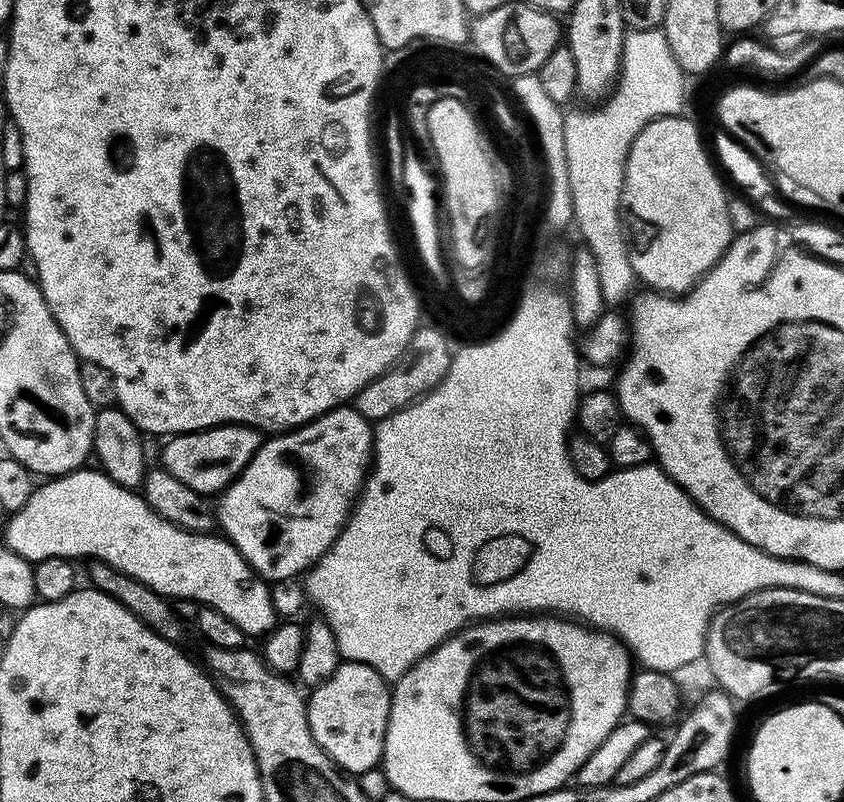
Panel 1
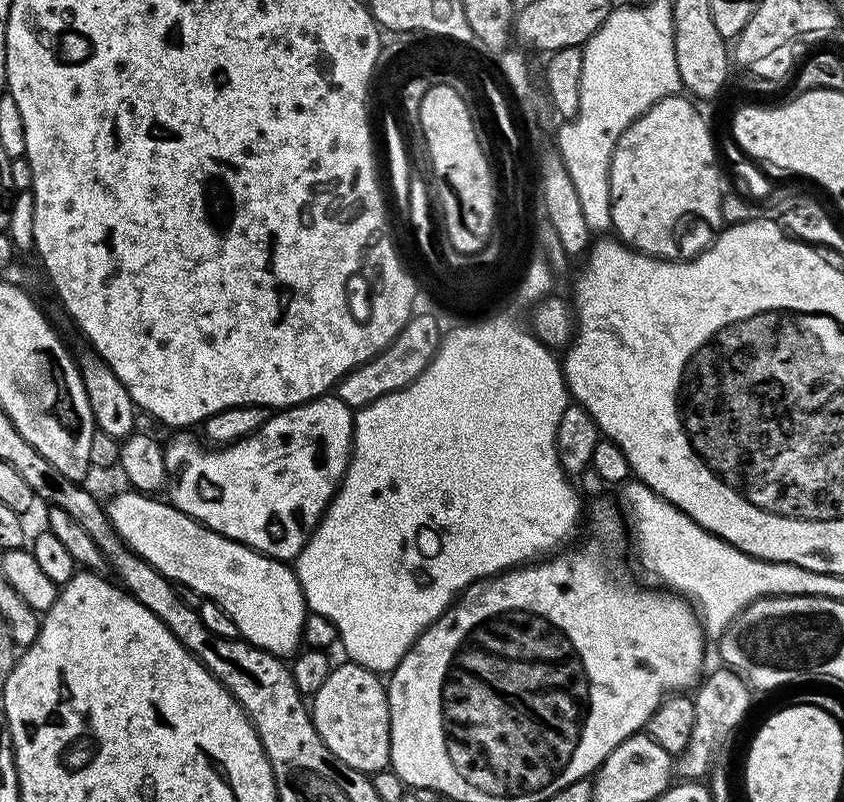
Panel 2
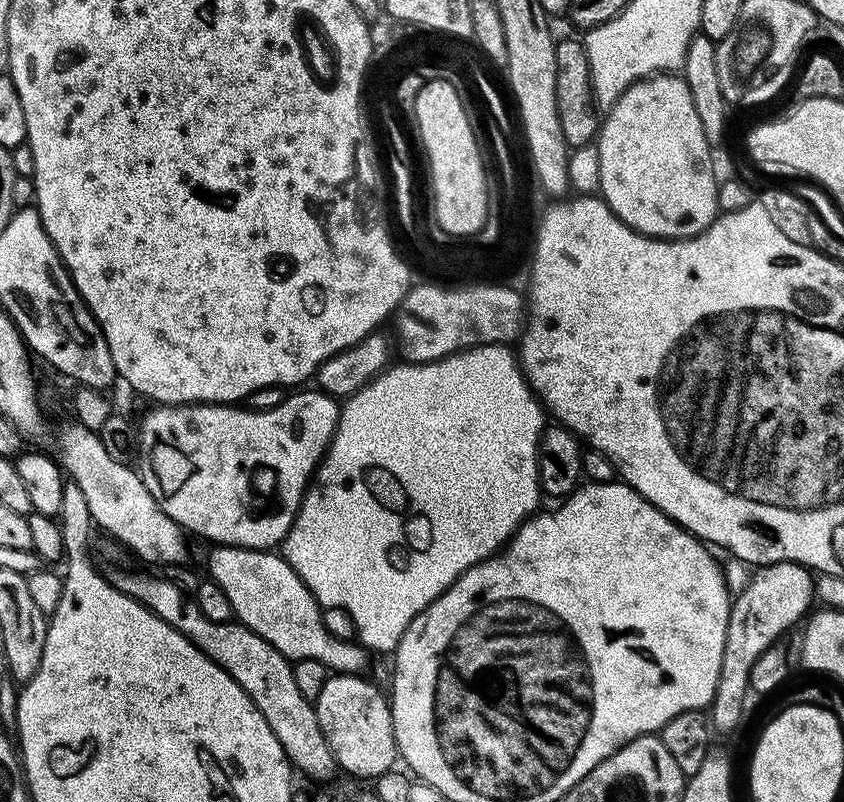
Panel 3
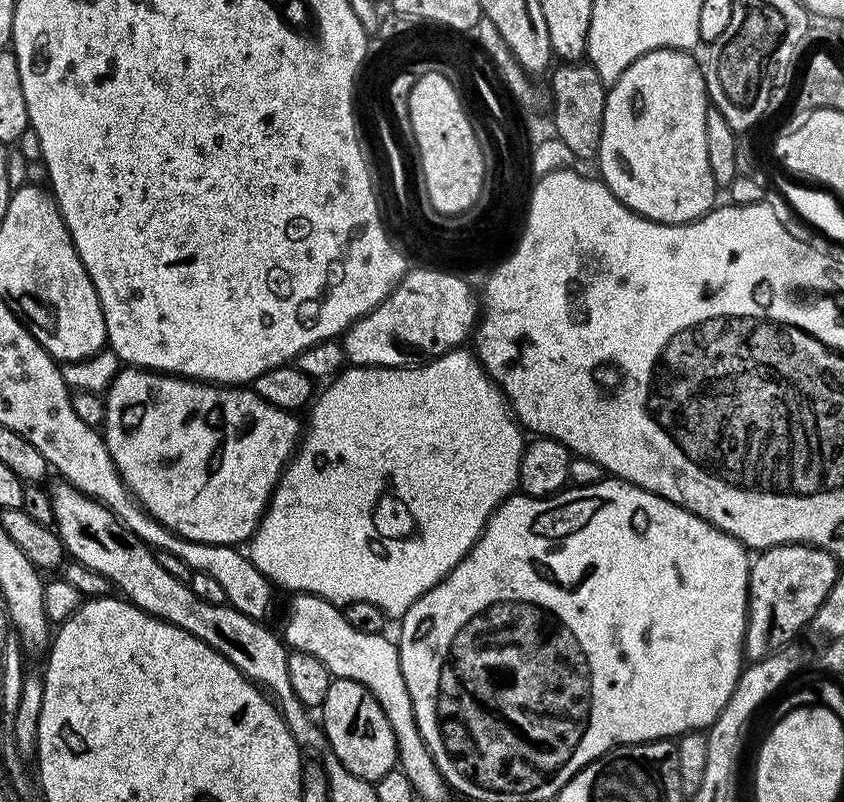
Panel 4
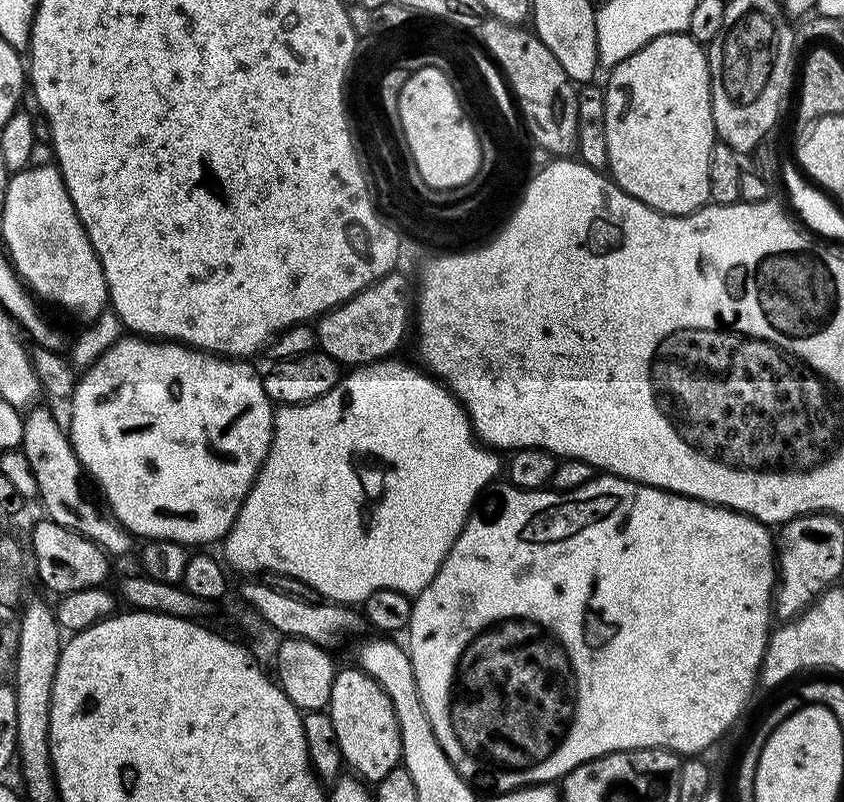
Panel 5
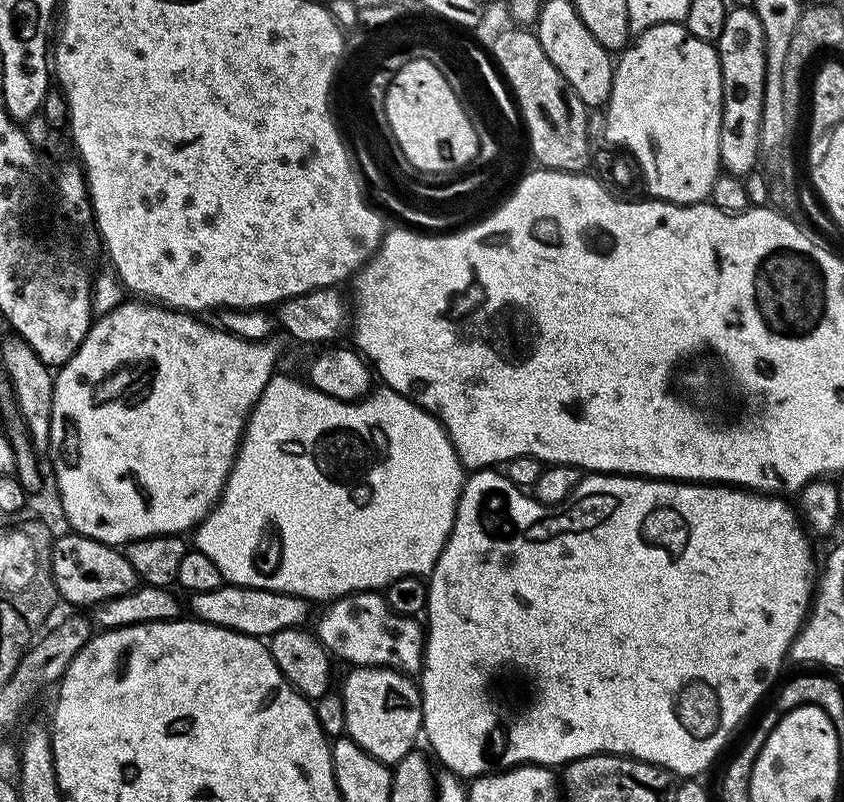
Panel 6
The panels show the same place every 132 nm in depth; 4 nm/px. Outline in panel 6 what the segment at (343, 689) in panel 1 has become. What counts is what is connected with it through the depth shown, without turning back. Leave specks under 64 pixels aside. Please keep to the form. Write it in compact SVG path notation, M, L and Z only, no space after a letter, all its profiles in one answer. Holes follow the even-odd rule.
M372 670L356 675L360 675L352 680L356 689L343 701L347 739L362 746L366 754L395 766L407 752L413 751L415 744L412 743L422 732L424 711L417 681L399 670Z

